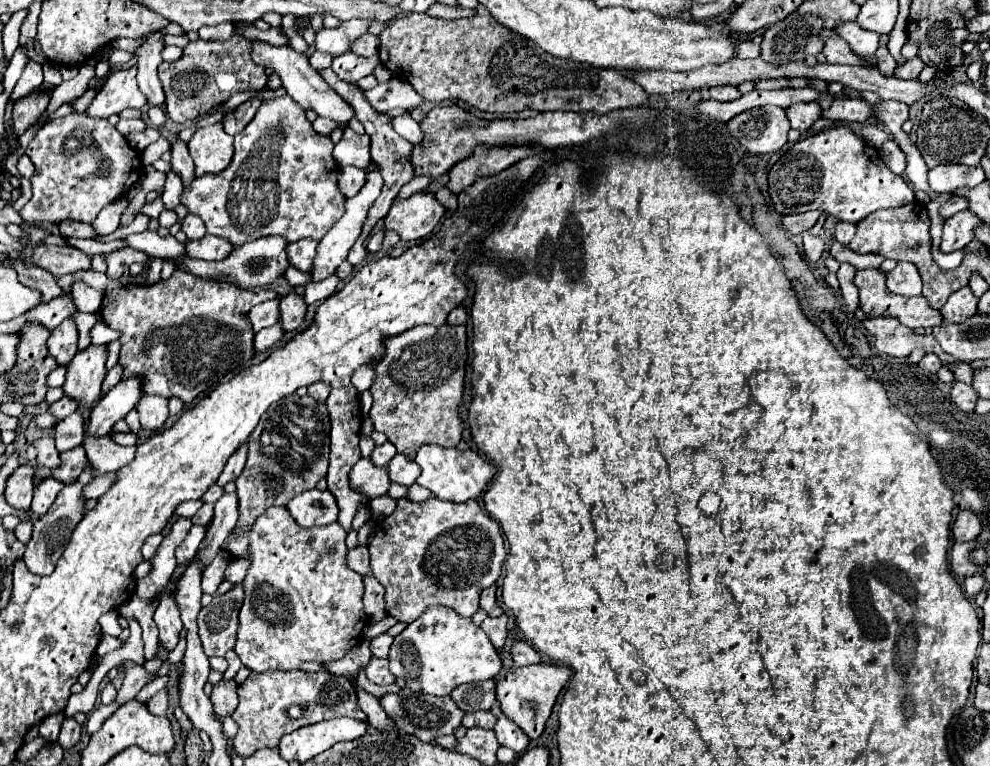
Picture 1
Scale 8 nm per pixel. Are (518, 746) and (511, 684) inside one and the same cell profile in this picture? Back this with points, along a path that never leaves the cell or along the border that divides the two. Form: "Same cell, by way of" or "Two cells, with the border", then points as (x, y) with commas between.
Two cells, with the border (497, 702), (500, 704), (505, 716), (508, 716), (509, 720), (513, 720), (530, 740)

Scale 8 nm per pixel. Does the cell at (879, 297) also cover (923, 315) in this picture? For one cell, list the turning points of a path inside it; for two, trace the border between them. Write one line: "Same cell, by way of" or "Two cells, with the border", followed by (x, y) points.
Same cell, by way of (893, 302), (908, 312)

